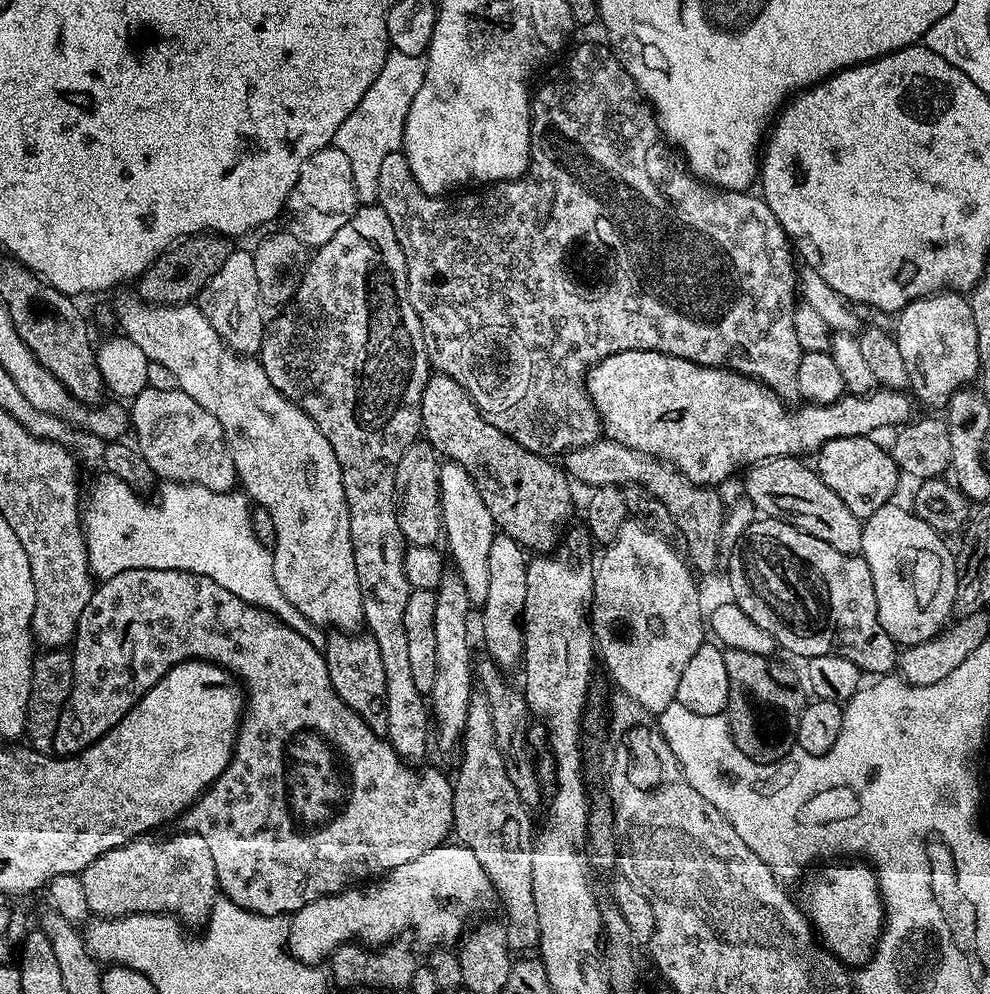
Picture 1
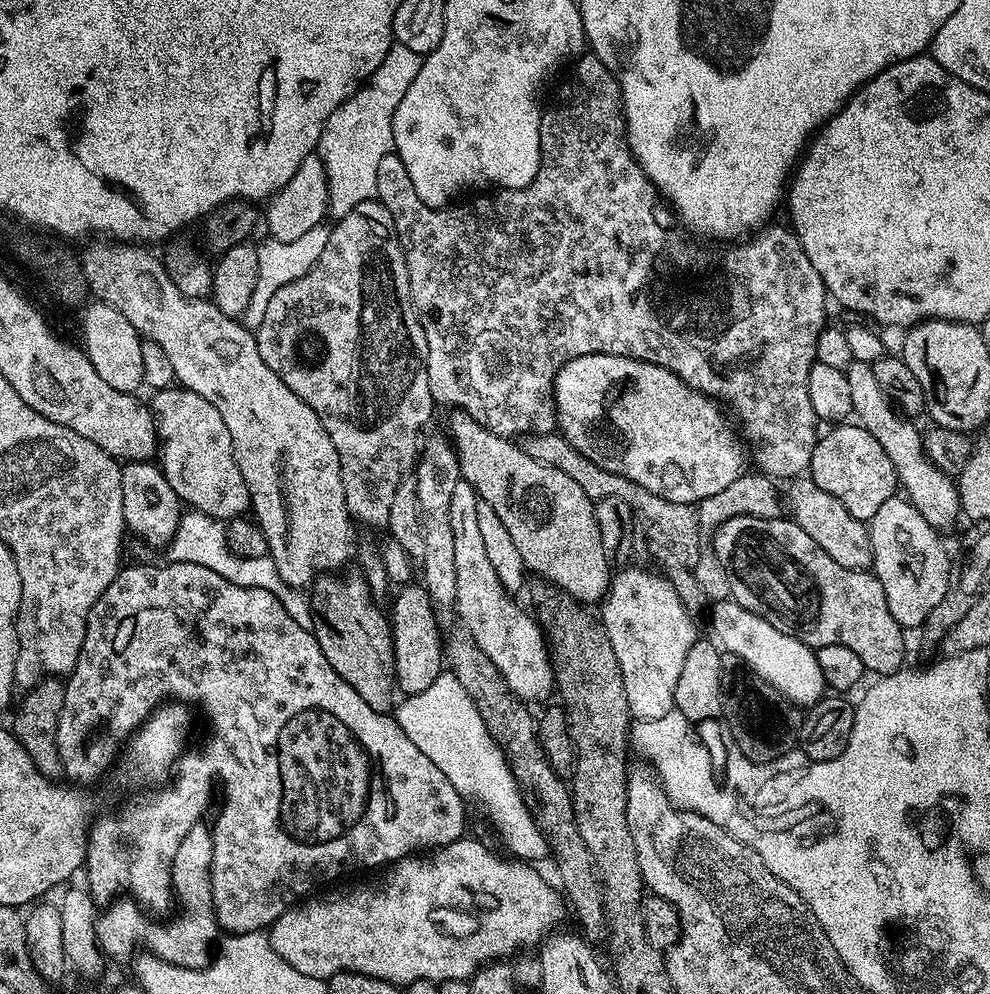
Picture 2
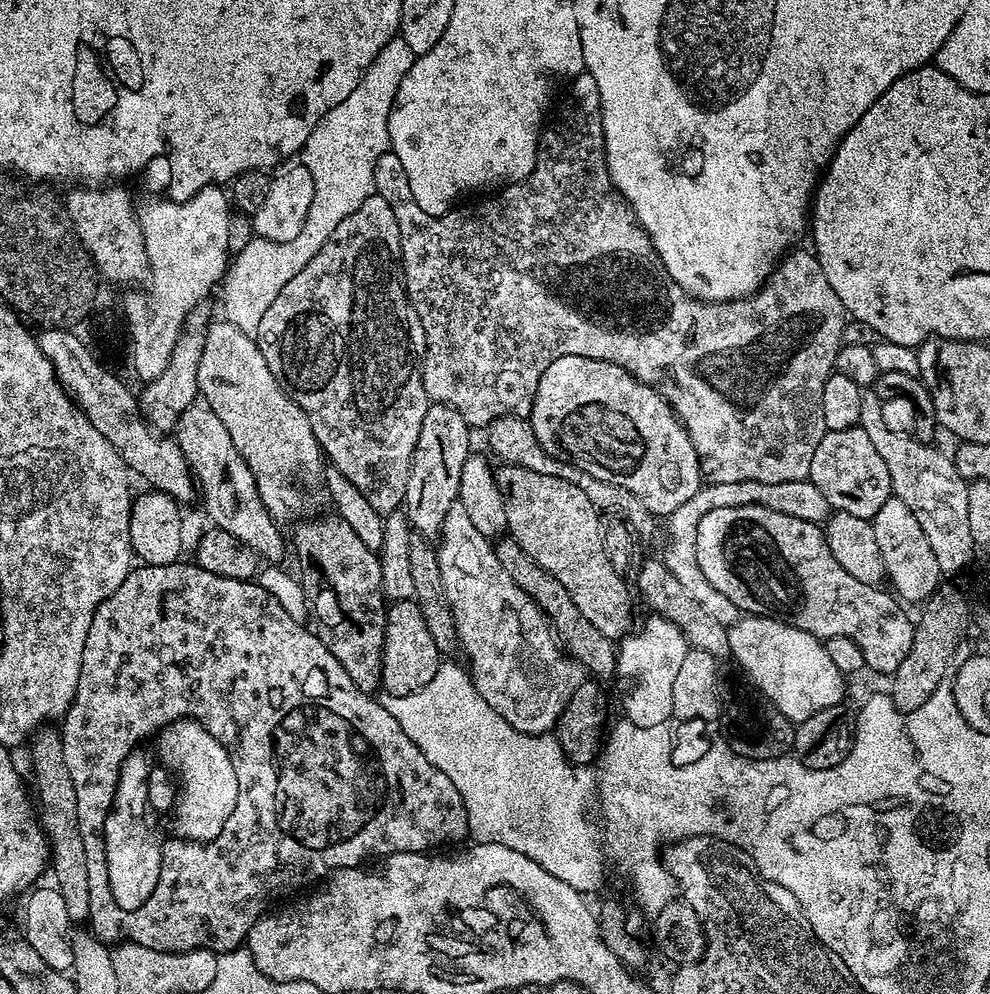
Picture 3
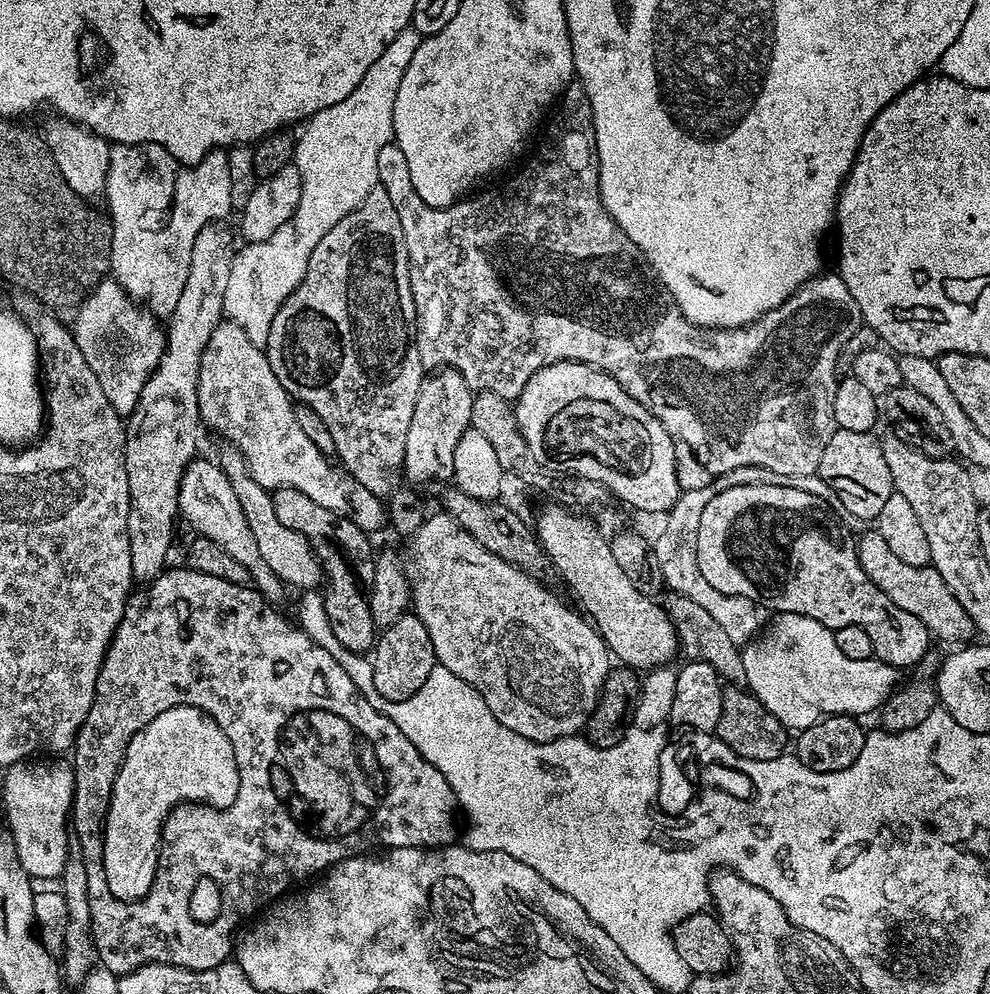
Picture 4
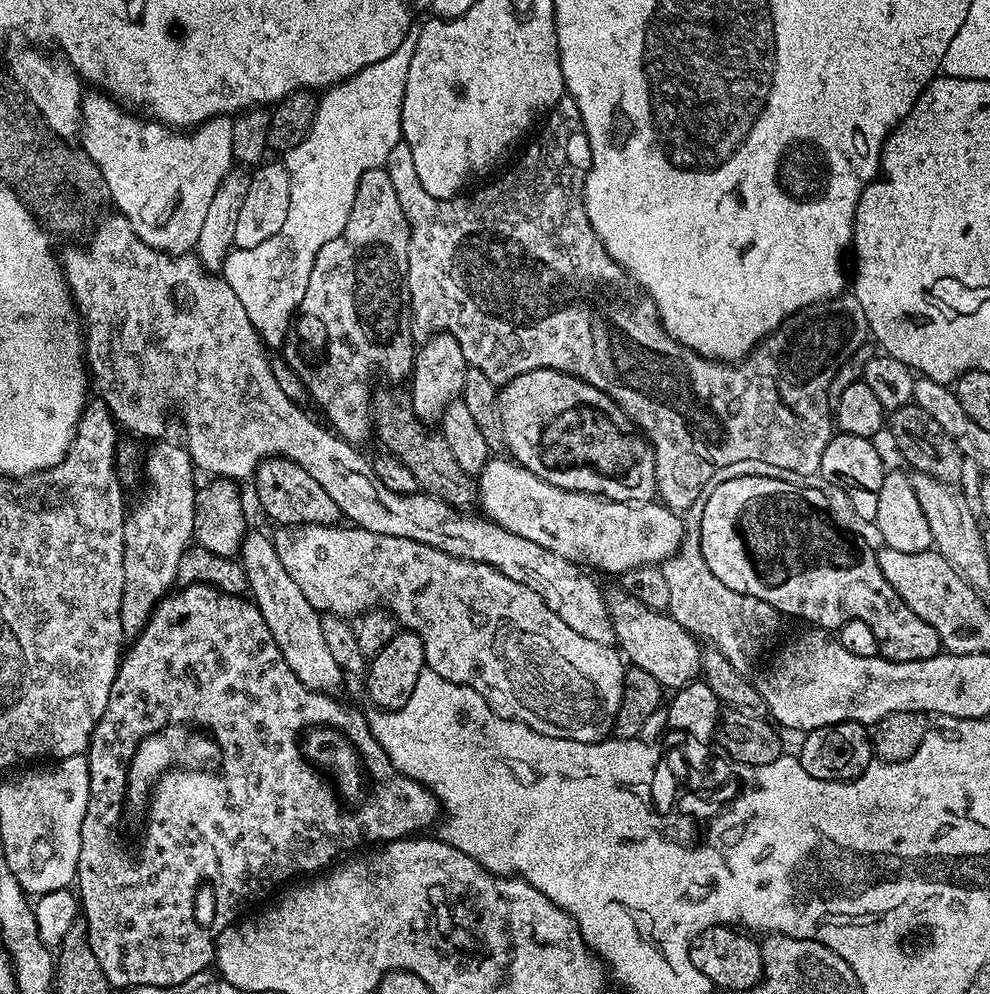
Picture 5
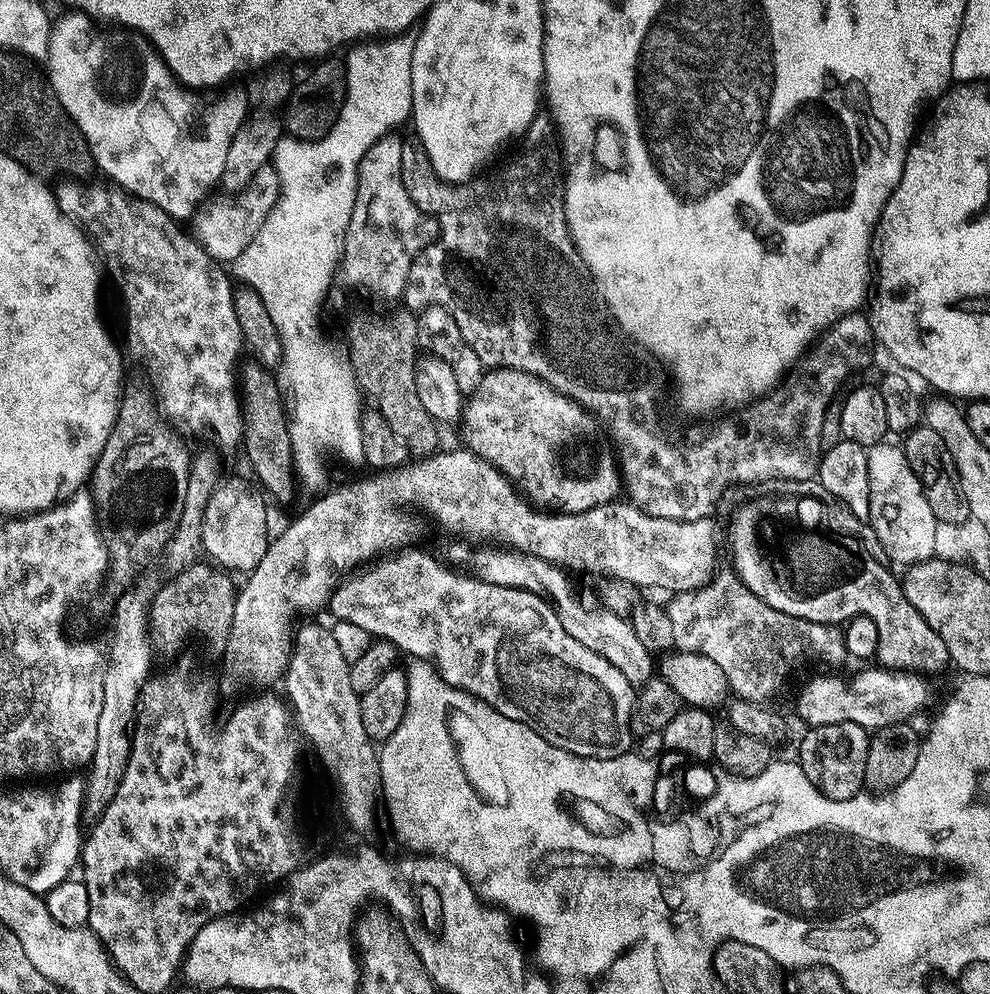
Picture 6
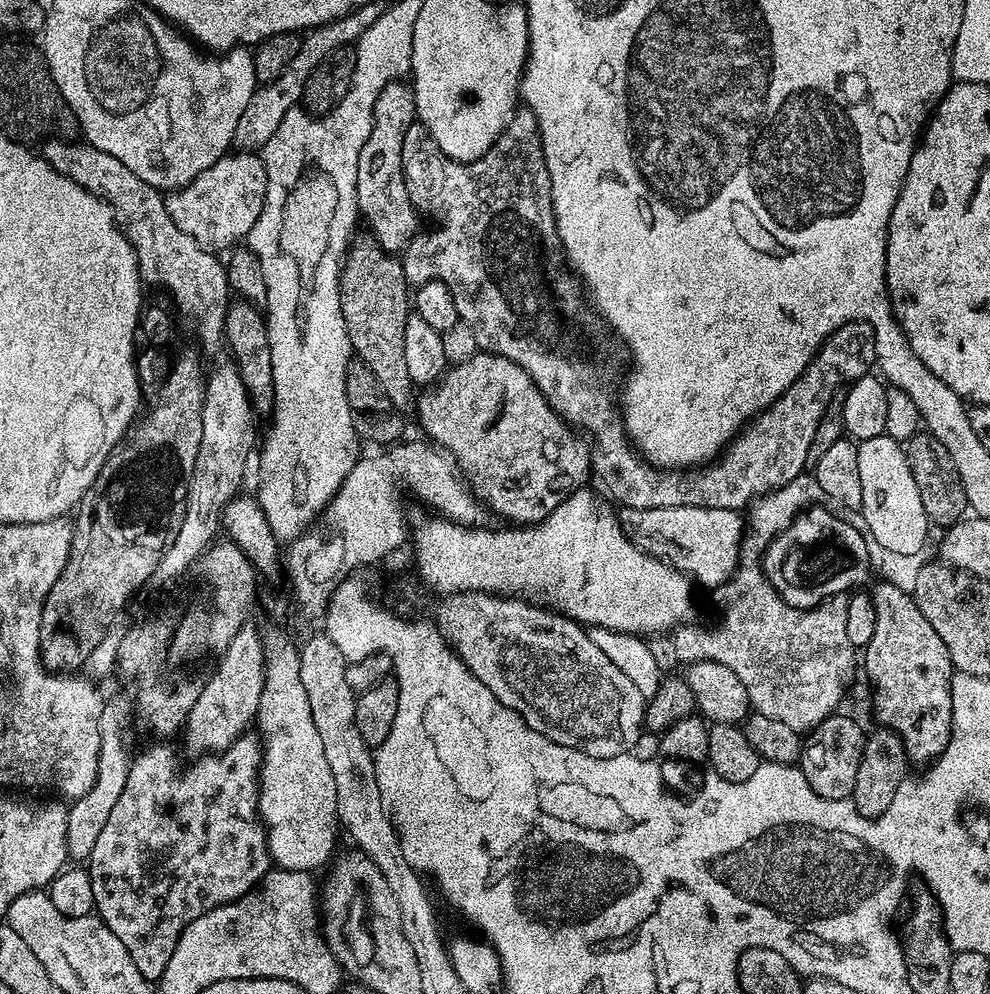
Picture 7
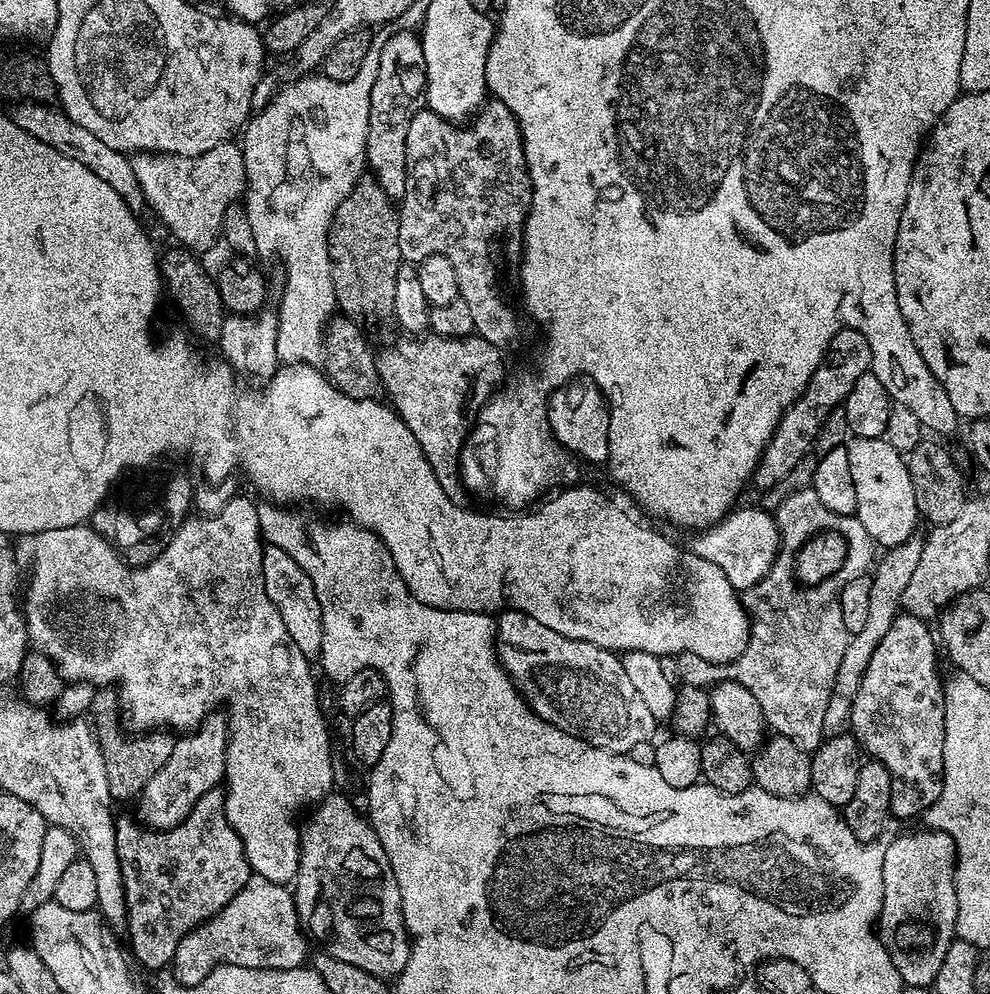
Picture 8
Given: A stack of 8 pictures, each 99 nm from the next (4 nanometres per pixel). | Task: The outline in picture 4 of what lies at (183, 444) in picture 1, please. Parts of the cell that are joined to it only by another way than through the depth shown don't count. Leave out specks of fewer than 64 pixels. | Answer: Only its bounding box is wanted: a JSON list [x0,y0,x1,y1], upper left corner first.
[218,446,322,590]

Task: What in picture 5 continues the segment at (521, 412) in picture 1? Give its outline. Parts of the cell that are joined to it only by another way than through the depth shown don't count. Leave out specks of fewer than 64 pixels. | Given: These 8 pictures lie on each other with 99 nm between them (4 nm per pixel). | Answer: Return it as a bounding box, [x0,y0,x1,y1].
[386,94,870,514]

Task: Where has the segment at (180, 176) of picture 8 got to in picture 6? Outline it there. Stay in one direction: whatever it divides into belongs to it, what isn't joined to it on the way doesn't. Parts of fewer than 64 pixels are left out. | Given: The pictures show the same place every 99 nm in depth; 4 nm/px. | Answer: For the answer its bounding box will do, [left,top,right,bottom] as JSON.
[190,163,280,262]

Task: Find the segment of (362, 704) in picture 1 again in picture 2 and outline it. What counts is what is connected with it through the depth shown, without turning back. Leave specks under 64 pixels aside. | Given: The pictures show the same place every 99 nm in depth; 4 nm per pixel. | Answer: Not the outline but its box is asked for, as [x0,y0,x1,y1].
[310,574,397,713]

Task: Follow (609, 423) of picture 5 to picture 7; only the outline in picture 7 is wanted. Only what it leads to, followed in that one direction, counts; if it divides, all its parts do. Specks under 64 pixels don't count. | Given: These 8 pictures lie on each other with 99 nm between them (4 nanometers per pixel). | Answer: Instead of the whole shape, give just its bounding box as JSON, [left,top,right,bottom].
[414,351,593,526]

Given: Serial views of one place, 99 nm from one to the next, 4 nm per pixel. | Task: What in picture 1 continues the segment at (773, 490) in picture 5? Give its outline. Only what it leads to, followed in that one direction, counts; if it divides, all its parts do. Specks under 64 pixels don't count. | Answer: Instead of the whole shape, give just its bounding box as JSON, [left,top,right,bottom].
[726,518,898,674]

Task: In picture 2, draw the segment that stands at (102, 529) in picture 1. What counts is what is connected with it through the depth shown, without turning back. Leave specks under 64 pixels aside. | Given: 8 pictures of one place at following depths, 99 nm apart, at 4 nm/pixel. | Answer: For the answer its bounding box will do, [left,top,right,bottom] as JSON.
[167,510,306,621]

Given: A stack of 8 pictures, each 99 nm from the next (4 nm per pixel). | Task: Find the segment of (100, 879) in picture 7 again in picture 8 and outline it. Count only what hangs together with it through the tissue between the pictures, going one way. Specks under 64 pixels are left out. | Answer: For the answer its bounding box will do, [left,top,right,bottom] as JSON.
[116,787,250,968]

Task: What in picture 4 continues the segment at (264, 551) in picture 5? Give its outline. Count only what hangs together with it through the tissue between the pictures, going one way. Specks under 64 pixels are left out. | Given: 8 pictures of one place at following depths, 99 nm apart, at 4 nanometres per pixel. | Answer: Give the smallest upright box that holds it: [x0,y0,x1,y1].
[178,458,286,602]

